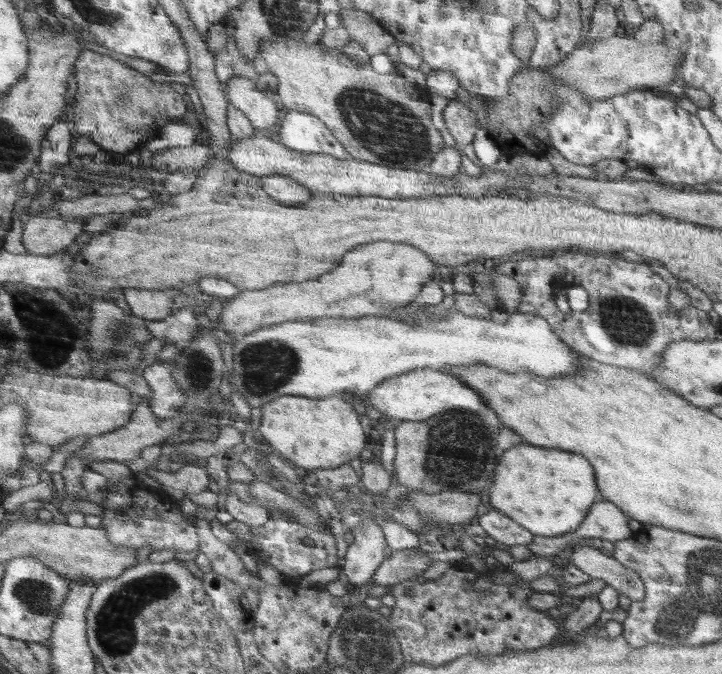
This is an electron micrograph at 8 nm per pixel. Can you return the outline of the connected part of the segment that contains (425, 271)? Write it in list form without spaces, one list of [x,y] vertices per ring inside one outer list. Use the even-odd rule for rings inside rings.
[[[376,241],[356,247],[343,257],[339,266],[303,283],[276,283],[263,289],[240,291],[228,300],[215,326],[241,338],[259,328],[288,321],[305,321],[324,317],[357,319],[369,314],[386,317],[386,309],[411,303],[421,288],[433,280],[436,262],[415,246],[390,241]]]

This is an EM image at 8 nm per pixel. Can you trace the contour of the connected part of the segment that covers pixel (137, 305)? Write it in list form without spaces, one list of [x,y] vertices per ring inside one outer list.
[[[125,288],[124,293],[131,310],[149,322],[164,320],[176,313],[174,302],[162,290]]]

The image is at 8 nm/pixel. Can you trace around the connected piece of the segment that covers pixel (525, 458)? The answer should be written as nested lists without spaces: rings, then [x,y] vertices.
[[[528,443],[508,444],[508,450],[500,456],[500,464],[496,466],[496,476],[492,478],[492,486],[488,490],[489,502],[493,510],[510,516],[514,522],[524,526],[532,534],[553,537],[573,532],[580,522],[587,519],[588,508],[594,506],[598,488],[597,473],[594,466],[580,453],[572,453],[563,449],[552,449],[534,446]]]

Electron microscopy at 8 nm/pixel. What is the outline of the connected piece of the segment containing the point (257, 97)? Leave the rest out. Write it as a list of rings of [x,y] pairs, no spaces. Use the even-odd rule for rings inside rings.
[[[232,76],[225,84],[229,102],[238,108],[259,133],[276,124],[280,110],[272,101],[271,96],[258,91],[255,82],[248,77]]]

